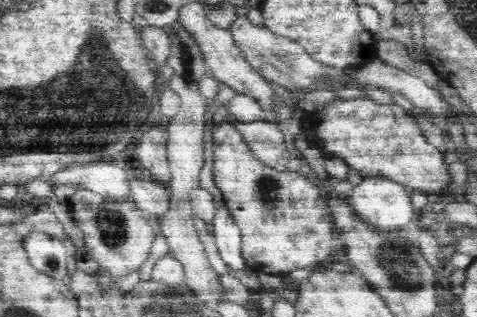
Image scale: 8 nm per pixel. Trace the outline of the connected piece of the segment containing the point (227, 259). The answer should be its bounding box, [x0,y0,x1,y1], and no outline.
[212,201,247,270]

